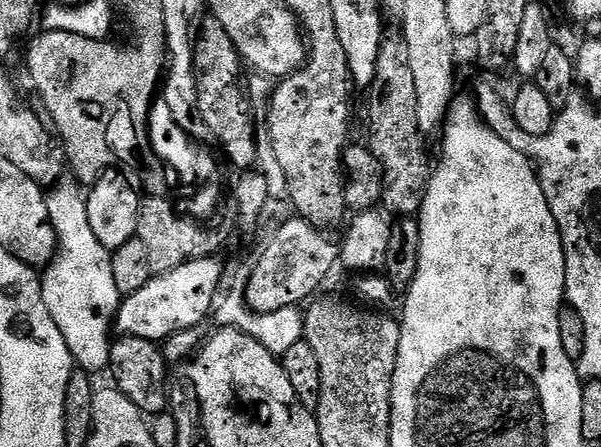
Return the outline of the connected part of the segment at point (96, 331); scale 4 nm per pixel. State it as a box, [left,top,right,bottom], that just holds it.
[42,179,123,373]

